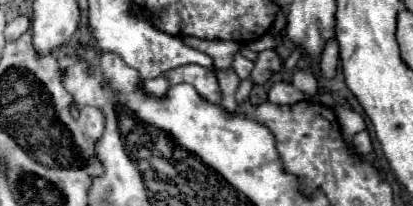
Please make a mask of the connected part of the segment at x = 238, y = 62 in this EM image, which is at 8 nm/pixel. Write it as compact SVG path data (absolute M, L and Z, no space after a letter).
M237 51L237 53L233 55L233 65L231 65L231 67L233 67L235 73L239 75L239 79L247 79L247 77L251 75L251 71L253 71L253 61L249 61L247 57L241 55L241 51Z

